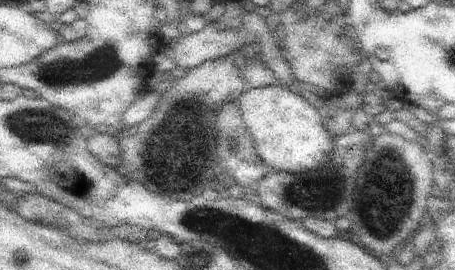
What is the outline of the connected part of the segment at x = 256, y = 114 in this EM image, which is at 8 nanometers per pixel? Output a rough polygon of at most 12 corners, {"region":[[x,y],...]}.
{"region":[[284,85],[239,95],[269,169],[329,163],[335,137],[319,110]]}

